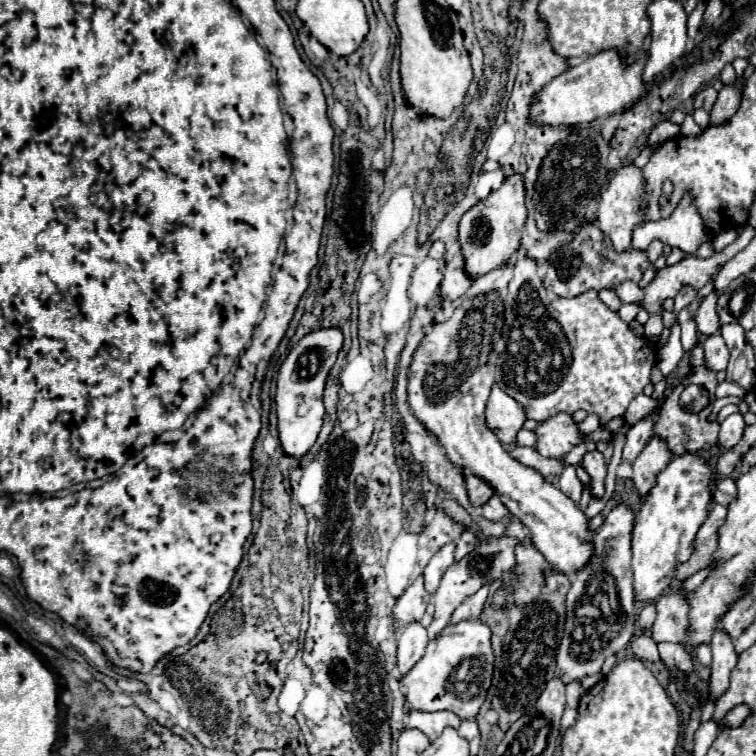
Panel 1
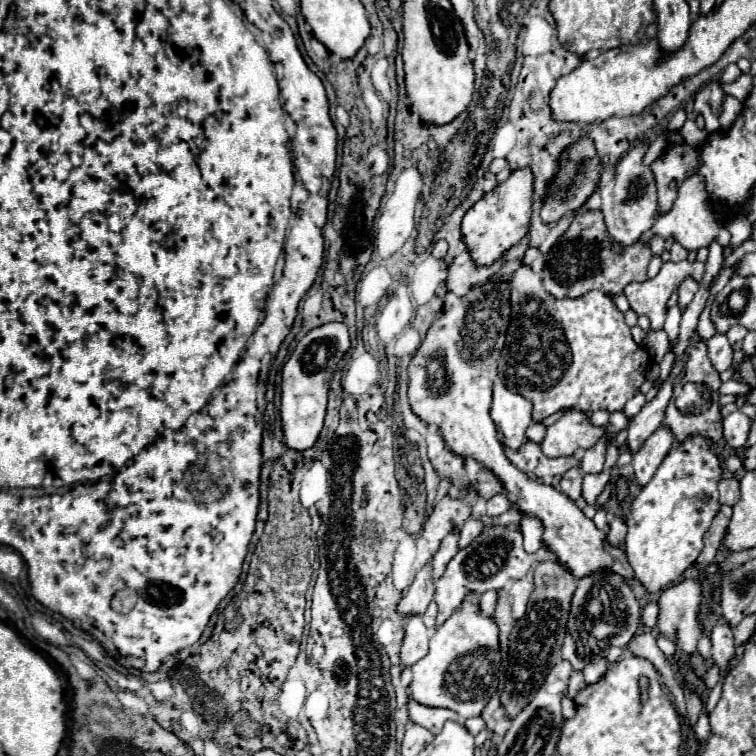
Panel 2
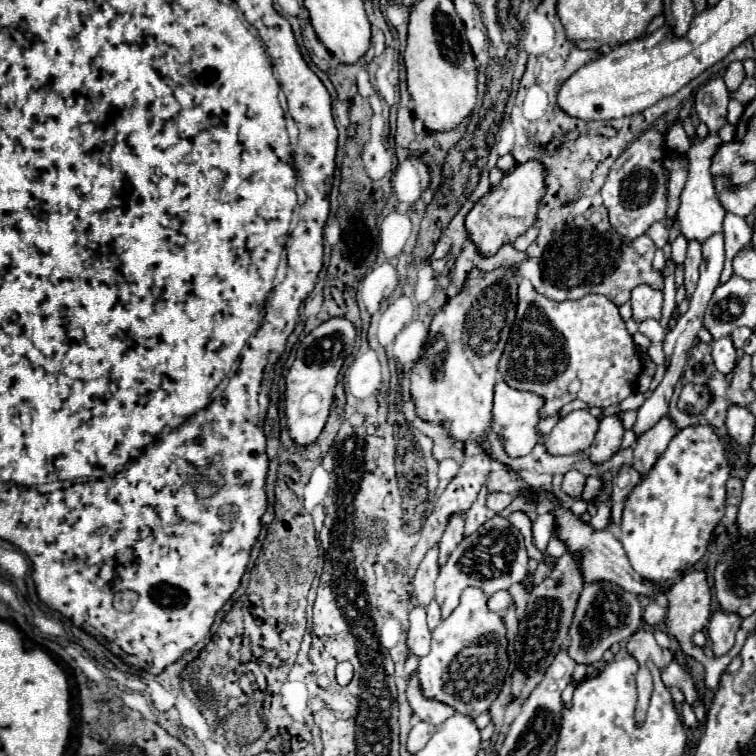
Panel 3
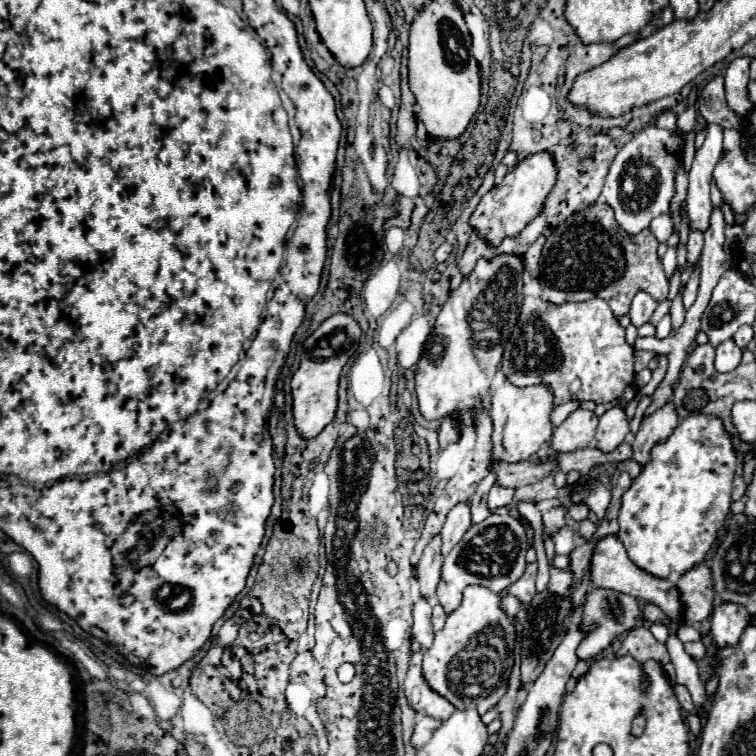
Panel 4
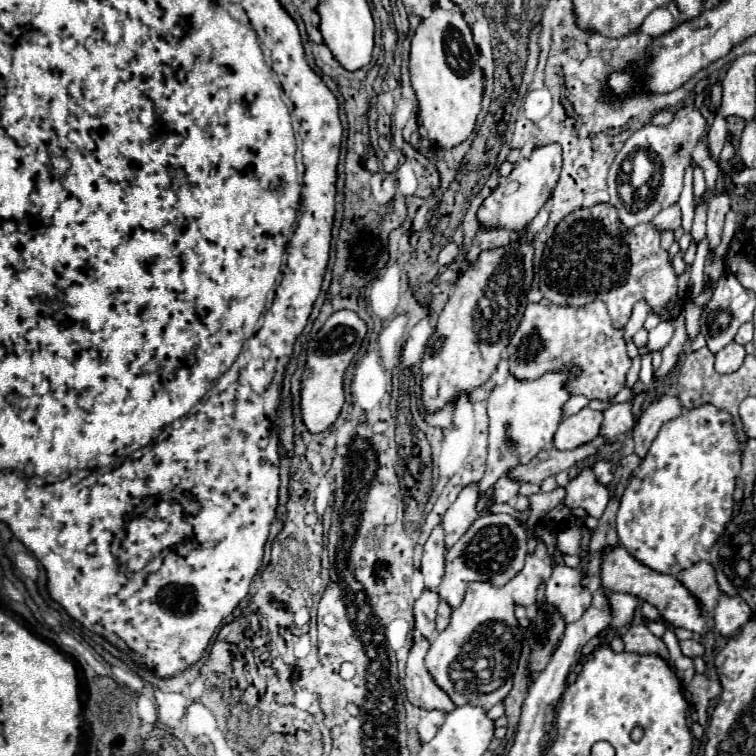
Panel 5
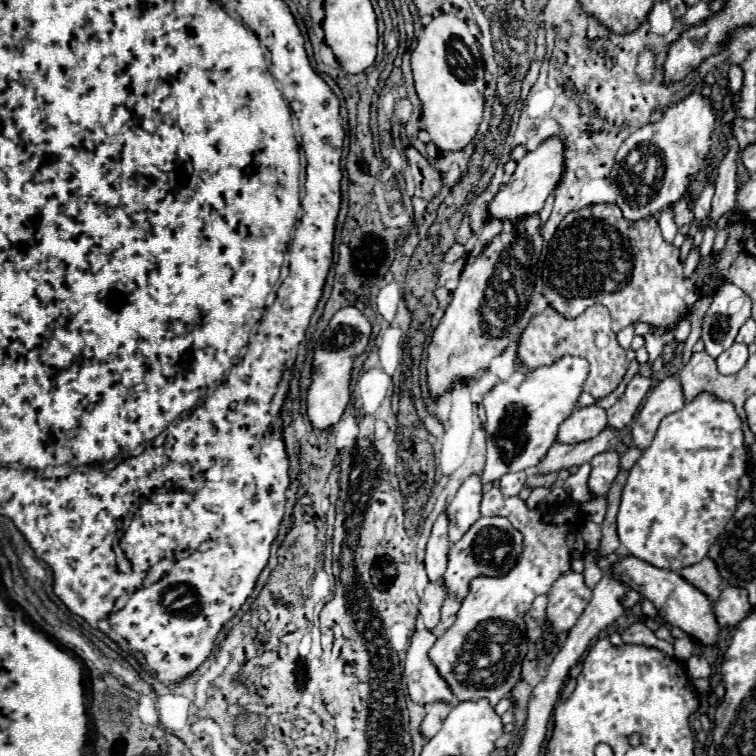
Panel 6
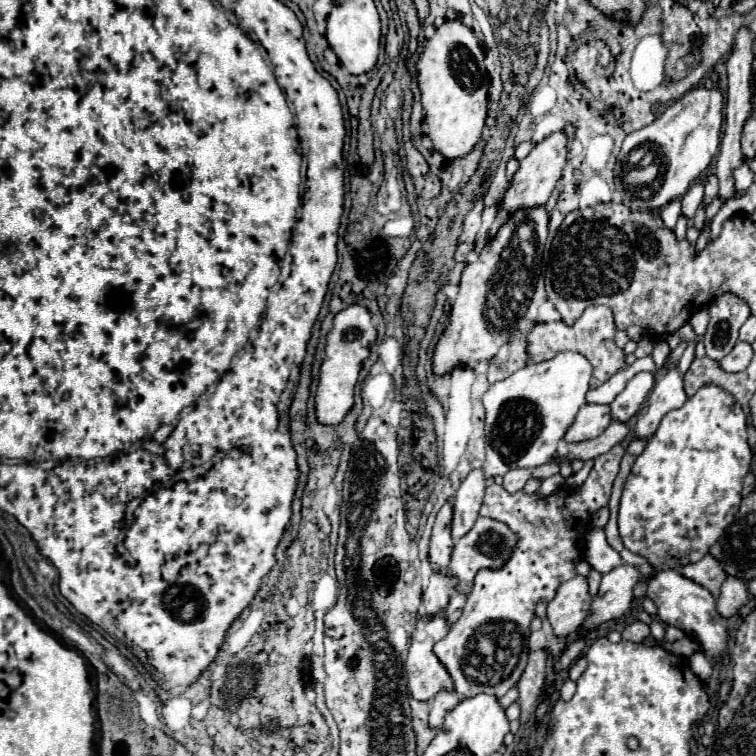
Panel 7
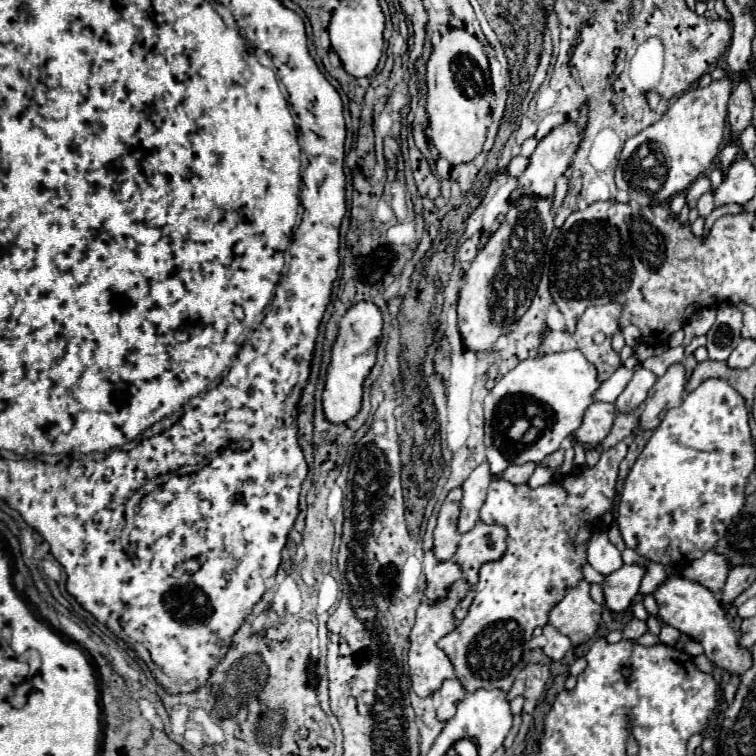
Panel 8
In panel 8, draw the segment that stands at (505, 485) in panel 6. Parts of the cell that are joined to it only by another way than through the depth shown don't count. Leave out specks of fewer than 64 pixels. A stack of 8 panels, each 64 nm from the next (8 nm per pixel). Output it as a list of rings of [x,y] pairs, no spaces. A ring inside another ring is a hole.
[[[522,464],[522,466],[512,466],[508,472],[502,472],[502,478],[512,482],[512,484],[526,484],[528,478],[532,476],[536,464]]]

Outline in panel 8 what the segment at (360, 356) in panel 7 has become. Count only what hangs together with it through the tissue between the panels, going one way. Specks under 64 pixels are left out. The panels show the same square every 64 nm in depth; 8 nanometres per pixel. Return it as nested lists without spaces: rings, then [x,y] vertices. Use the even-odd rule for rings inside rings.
[[[358,302],[340,318],[338,336],[332,346],[330,364],[322,392],[322,410],[328,422],[342,424],[354,418],[362,406],[362,384],[376,360],[378,338],[382,334],[382,314],[372,302]]]

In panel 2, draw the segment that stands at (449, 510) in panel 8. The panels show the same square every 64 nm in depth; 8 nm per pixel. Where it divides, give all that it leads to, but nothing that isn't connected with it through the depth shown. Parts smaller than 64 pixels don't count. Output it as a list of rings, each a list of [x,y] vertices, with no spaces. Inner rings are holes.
[[[428,564],[416,574],[412,586],[402,594],[398,612],[402,616],[424,614],[428,604],[432,602],[432,596],[434,596],[434,582],[432,582],[432,572],[430,572],[430,564]]]

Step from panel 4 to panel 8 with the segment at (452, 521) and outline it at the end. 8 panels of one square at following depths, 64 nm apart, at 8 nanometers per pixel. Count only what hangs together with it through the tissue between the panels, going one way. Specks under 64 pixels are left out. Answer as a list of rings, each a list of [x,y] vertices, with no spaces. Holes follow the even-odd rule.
[[[488,462],[474,468],[468,480],[464,480],[460,514],[458,514],[458,534],[464,534],[474,528],[478,520],[478,512],[484,504],[484,496],[486,496],[490,480],[492,480],[492,474],[488,472]]]

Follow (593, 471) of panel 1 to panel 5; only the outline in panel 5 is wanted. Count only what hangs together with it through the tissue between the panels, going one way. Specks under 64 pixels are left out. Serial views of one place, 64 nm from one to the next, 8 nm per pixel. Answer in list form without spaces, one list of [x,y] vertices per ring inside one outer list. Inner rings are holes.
[[[624,402],[624,404],[614,404],[604,410],[600,436],[606,442],[614,442],[618,436],[622,436],[634,428],[634,416],[632,416],[630,408],[632,408],[632,402]]]

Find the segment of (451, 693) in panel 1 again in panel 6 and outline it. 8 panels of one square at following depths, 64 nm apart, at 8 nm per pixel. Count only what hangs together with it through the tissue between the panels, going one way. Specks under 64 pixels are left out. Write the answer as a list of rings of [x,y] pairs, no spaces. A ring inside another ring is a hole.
[[[492,486],[484,492],[482,516],[508,516],[512,526],[524,534],[524,552],[520,564],[508,572],[508,576],[486,578],[480,576],[470,582],[470,592],[462,600],[462,606],[456,614],[456,622],[436,640],[428,658],[436,666],[438,674],[446,680],[448,688],[458,702],[476,702],[486,698],[490,706],[496,706],[504,696],[508,696],[514,684],[520,678],[522,660],[526,656],[526,632],[520,612],[530,610],[538,594],[548,594],[552,580],[570,568],[570,550],[564,542],[568,532],[578,532],[584,516],[580,508],[564,500],[554,506],[550,512],[530,510],[524,500],[518,496],[506,498],[500,496],[500,490]]]

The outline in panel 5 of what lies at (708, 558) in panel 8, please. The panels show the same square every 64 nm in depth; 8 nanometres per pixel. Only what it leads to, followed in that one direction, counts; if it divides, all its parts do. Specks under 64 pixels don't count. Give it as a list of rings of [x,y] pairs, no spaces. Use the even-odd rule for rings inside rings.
[[[708,562],[694,564],[692,568],[686,568],[684,572],[680,572],[676,578],[700,602],[700,610],[704,614],[714,610],[718,596],[720,596],[720,588],[716,588],[716,576],[714,576],[712,566]]]

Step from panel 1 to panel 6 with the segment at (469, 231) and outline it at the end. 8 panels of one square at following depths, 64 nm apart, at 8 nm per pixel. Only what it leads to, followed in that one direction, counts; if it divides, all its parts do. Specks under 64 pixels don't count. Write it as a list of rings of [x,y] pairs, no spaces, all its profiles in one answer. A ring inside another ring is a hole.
[[[558,136],[544,140],[536,150],[528,152],[516,166],[510,180],[500,188],[500,192],[488,202],[488,216],[498,220],[522,220],[526,216],[534,216],[542,210],[546,198],[554,192],[564,168],[564,144]]]

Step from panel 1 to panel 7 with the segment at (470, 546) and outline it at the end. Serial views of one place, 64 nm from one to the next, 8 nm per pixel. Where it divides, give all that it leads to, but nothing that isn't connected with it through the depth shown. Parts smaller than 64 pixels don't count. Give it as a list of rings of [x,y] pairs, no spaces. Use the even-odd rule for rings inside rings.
[[[560,352],[552,360],[526,364],[512,376],[496,382],[484,394],[486,408],[486,478],[504,476],[514,468],[536,468],[552,460],[556,444],[564,438],[568,424],[586,404],[592,364],[578,352]]]

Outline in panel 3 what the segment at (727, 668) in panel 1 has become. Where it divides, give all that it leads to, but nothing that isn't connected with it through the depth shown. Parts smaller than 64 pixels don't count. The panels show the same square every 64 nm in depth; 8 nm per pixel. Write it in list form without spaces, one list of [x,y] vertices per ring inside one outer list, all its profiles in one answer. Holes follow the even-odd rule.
[[[726,612],[712,614],[708,634],[710,634],[710,640],[712,640],[714,656],[722,656],[734,646],[734,636],[736,636],[740,622],[742,622],[740,616],[728,616]]]

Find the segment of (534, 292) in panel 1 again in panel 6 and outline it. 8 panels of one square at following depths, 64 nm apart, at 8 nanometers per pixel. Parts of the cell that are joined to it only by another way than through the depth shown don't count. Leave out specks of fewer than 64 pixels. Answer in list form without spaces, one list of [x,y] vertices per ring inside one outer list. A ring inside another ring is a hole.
[[[602,304],[586,308],[578,318],[566,318],[548,306],[544,312],[530,318],[528,326],[518,338],[516,356],[522,368],[536,370],[538,366],[550,366],[566,354],[588,360],[590,372],[582,388],[594,398],[604,398],[610,392],[614,392],[628,370],[626,350],[618,344],[616,332],[610,328],[610,312]]]

